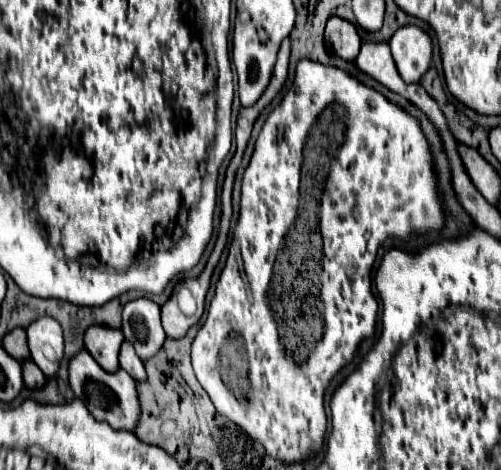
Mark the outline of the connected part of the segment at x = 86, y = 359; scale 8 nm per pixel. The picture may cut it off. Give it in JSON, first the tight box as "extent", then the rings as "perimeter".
{"extent":[69,351,141,429],"perimeter":[[[81,351],[69,363],[69,383],[75,397],[87,405],[87,409],[97,421],[105,421],[113,429],[135,429],[141,417],[141,405],[137,397],[137,383],[133,381],[133,377],[129,377],[129,373],[125,373],[123,369],[107,373],[105,369],[101,369],[101,365],[97,365],[97,361],[93,361],[93,357],[87,351]]]}

